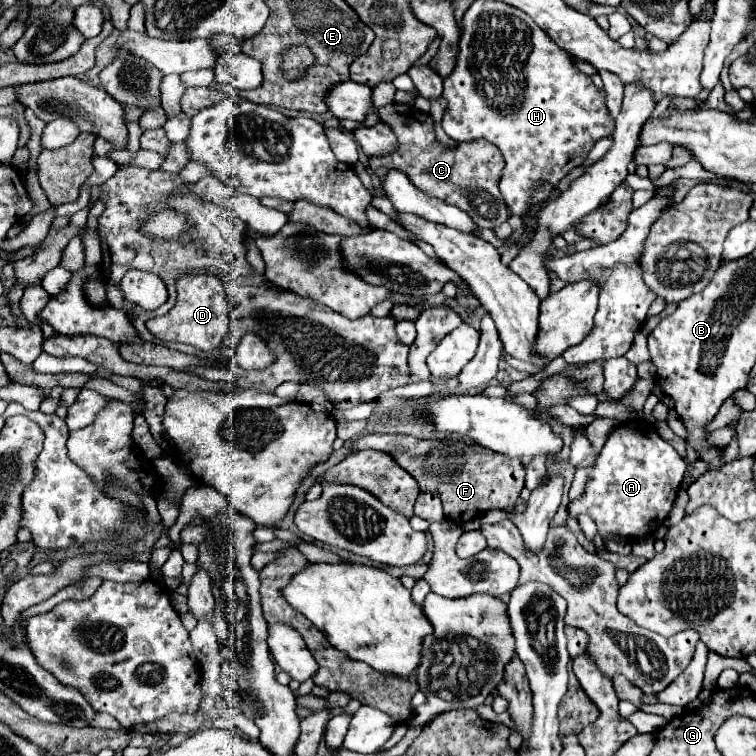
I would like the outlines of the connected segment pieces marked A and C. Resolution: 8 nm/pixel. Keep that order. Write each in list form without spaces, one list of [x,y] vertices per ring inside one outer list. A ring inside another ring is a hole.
[[[648,422],[620,424],[608,436],[608,440],[596,460],[596,466],[592,468],[592,472],[588,476],[584,494],[576,500],[570,500],[568,516],[578,518],[580,514],[588,514],[596,522],[598,534],[604,540],[608,536],[624,536],[624,538],[634,538],[634,540],[652,536],[654,530],[666,520],[666,516],[672,508],[672,502],[676,498],[676,492],[682,484],[684,472],[686,472],[684,458],[672,446],[668,446],[668,442],[664,442],[658,436],[654,424],[648,424]]]
[[[412,104],[382,106],[378,108],[378,116],[398,138],[398,150],[380,158],[370,158],[370,166],[378,168],[378,178],[382,178],[388,168],[400,168],[418,190],[452,206],[460,206],[460,210],[464,210],[476,226],[496,228],[506,222],[508,208],[498,192],[498,182],[504,168],[504,158],[498,146],[492,146],[486,140],[474,140],[458,144],[456,148],[446,148],[438,144],[430,116],[416,110]]]

